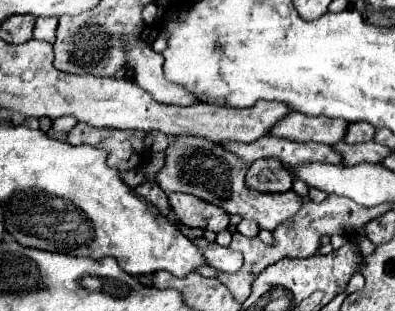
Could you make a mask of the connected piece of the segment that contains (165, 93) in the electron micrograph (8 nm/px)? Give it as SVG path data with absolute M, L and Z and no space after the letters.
M129 38L127 64L135 70L135 82L143 90L147 90L157 102L163 102L163 104L189 106L189 104L201 102L185 86L165 80L163 62L165 62L163 56L153 52L145 42Z

